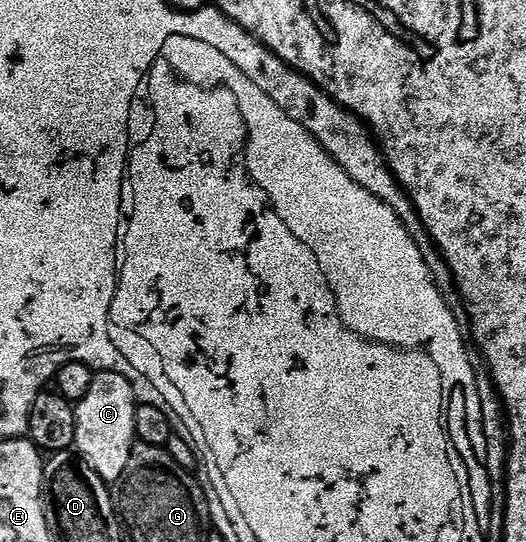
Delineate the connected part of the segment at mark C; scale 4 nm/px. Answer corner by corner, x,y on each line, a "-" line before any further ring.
100,371
93,377
93,385
81,402
74,404
77,417
77,437
74,450
80,459
109,485
118,483
121,473
125,473
125,464
129,453
137,442
135,438
135,408
137,400
135,390
116,371

